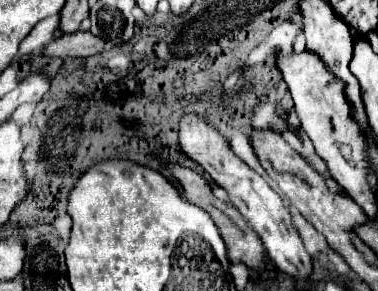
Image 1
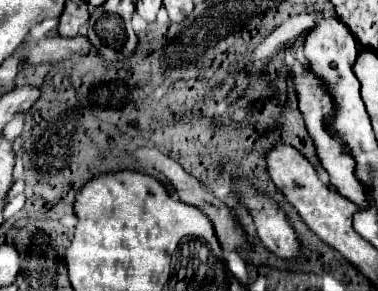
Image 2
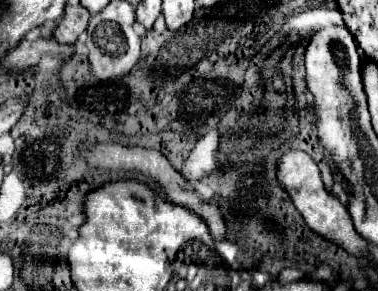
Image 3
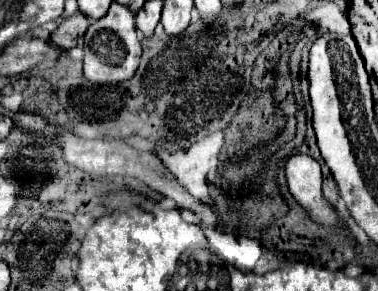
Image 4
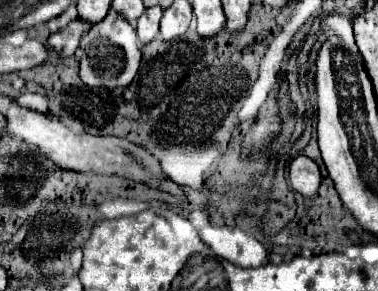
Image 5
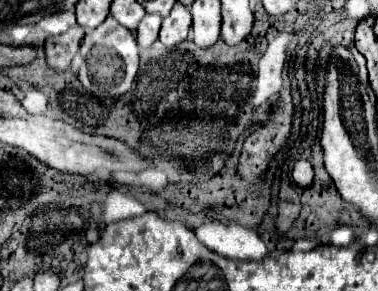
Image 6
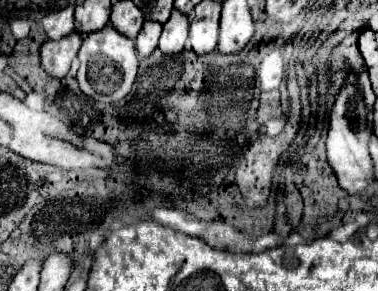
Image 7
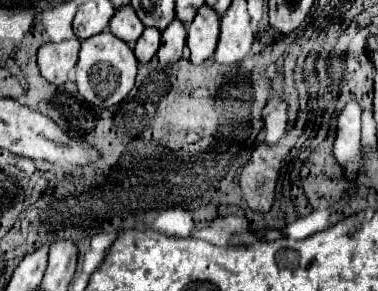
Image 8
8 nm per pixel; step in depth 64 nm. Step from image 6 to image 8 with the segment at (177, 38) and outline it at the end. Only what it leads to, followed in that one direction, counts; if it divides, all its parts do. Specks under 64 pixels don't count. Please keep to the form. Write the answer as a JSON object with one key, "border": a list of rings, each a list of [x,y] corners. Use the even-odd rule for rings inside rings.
{"border":[[[174,20],[164,32],[162,32],[162,44],[158,50],[158,60],[162,66],[170,66],[178,62],[184,54],[186,46],[186,28],[182,22]]]}

